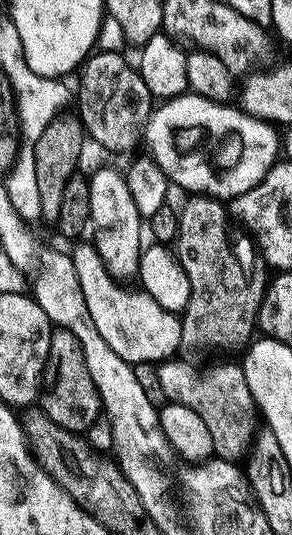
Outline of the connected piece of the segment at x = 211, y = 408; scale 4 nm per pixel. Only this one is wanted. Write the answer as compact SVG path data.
M165 361L156 368L158 381L162 381L162 393L170 403L181 403L186 409L194 409L210 428L214 440L214 455L218 459L240 461L247 456L252 440L258 434L258 408L246 385L246 373L236 361L224 361L221 367L212 367L200 372L190 363Z

